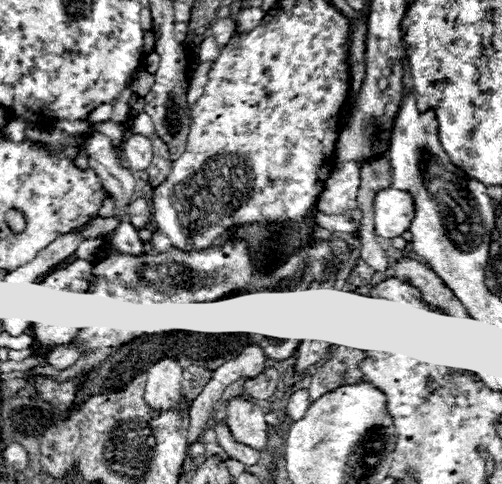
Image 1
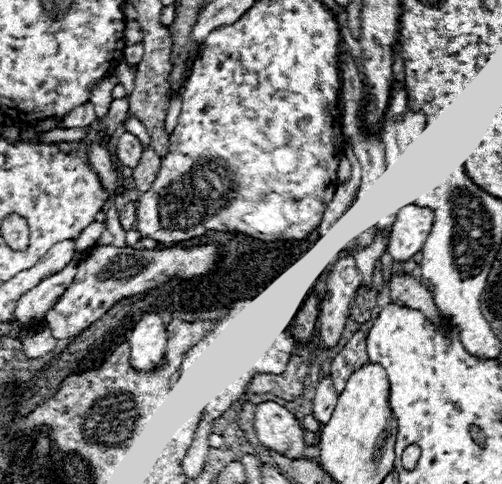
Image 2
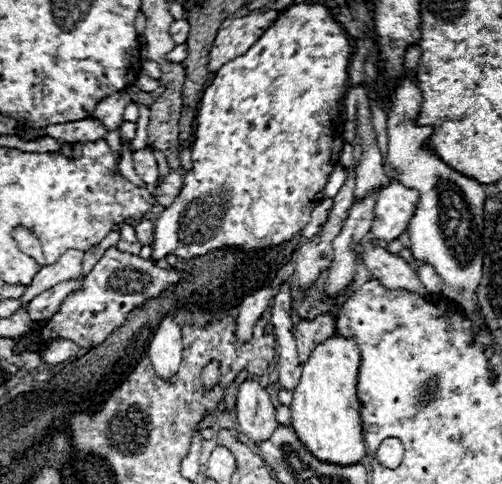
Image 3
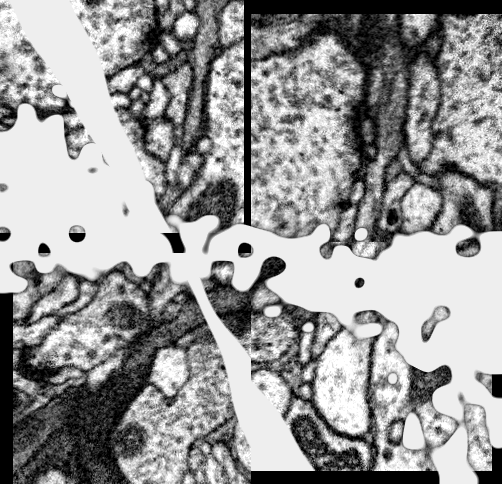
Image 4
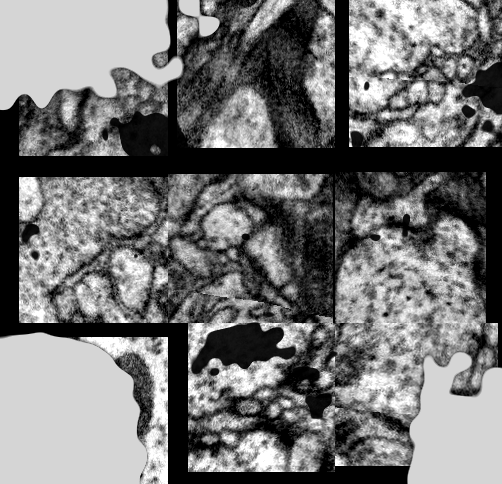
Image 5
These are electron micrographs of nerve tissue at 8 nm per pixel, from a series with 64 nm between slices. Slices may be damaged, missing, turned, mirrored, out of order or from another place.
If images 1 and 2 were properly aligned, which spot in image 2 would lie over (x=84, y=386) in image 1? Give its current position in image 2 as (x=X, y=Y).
(x=61, y=363)

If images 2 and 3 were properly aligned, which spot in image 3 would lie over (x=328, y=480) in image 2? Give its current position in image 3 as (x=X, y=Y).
(x=298, y=455)

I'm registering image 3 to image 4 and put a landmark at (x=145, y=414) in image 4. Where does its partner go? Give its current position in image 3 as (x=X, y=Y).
(x=144, y=399)

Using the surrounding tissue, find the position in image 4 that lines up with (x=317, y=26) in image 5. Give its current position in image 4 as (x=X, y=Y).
(x=141, y=399)

